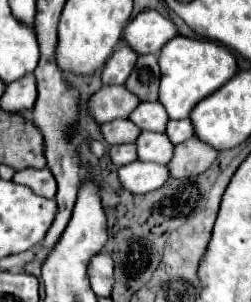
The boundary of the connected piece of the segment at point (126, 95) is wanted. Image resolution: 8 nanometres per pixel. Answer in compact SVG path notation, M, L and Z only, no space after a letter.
M103 86L99 92L95 92L89 100L91 116L99 122L111 122L115 118L127 118L137 106L139 98L131 94L125 86Z

